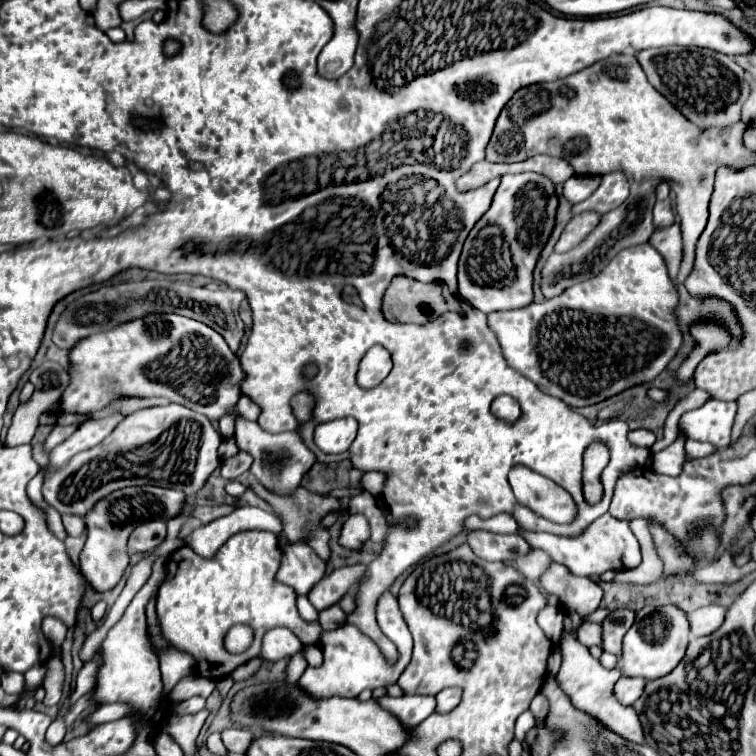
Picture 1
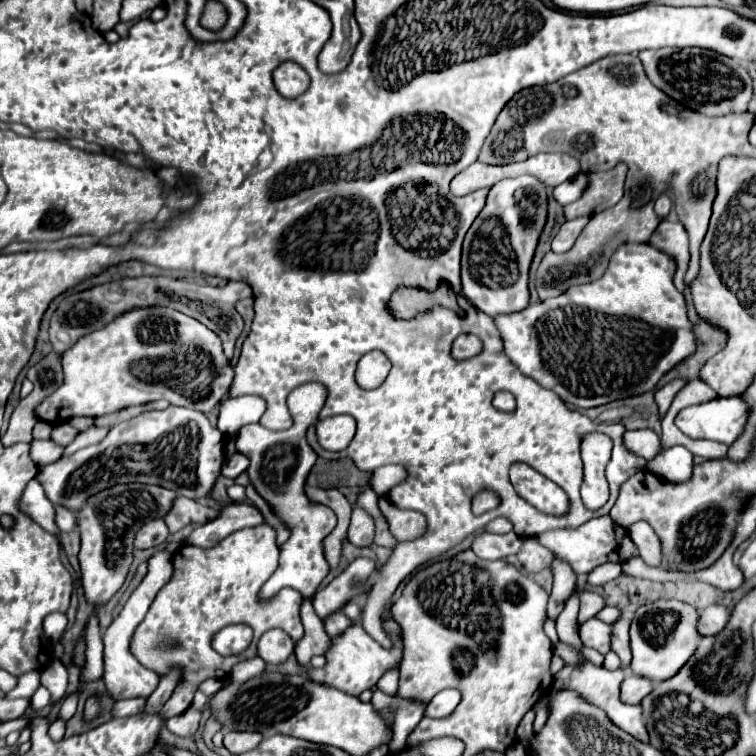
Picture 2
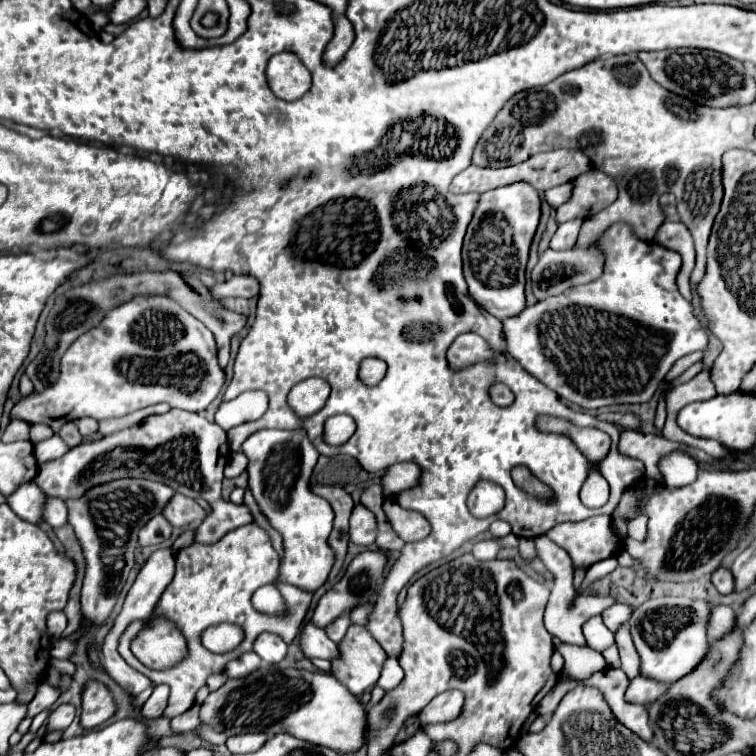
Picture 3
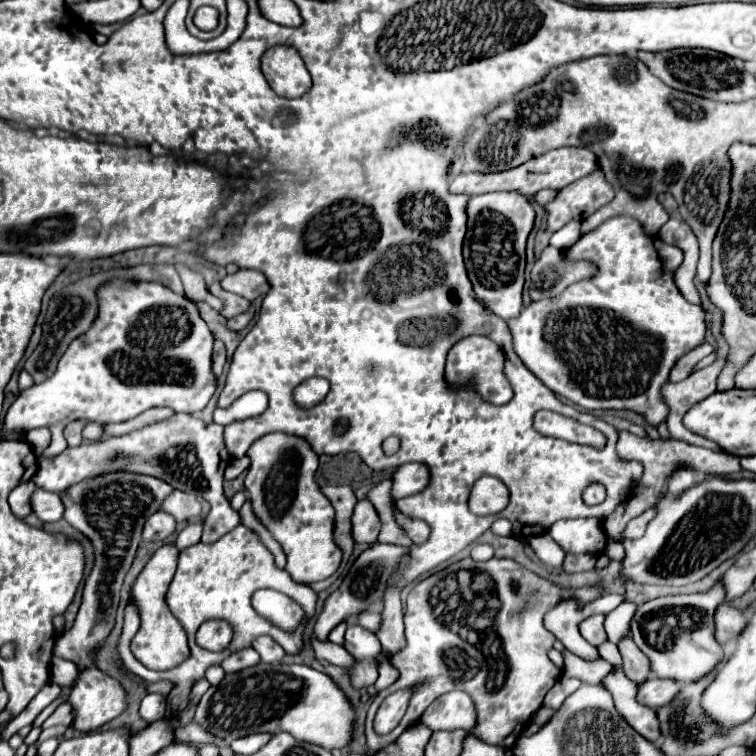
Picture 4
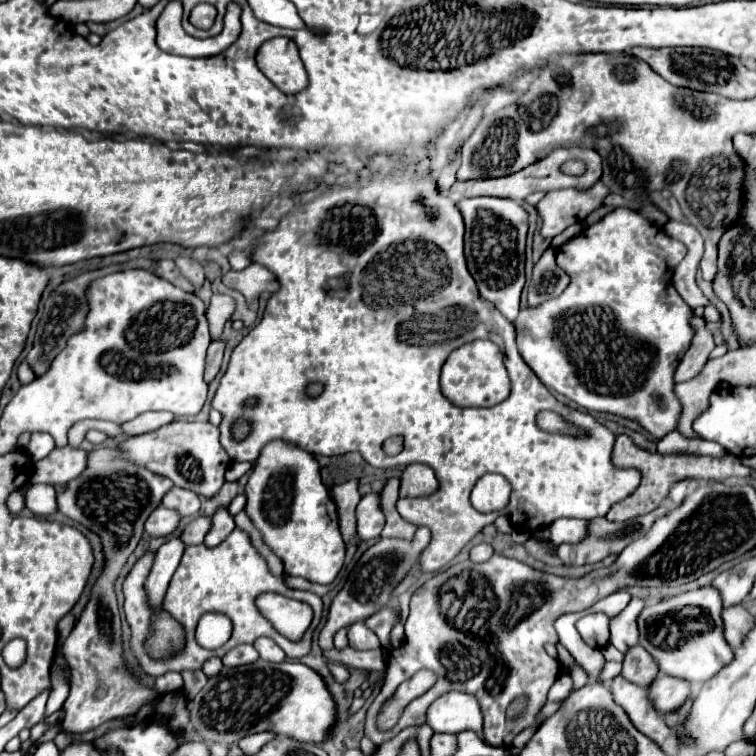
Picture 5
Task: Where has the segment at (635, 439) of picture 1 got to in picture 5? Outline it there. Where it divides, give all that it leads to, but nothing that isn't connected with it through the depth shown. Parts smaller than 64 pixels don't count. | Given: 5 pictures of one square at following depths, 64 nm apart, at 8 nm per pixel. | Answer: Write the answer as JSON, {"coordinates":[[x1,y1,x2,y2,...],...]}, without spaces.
{"coordinates":[[620,434,616,438,612,460,618,468,638,468,642,472,642,482,634,490,632,496,628,496,626,500,622,500,622,502,618,502,610,508,610,512,606,516,610,522,624,522,624,520,630,520,634,516,642,516,644,512,652,512,660,504,660,500,668,494,670,486,674,482,682,480,682,478,702,478,702,480,722,482,724,478,730,478,730,476,744,478,744,476,752,474,752,470,742,466,740,460,732,454,726,454,722,458,704,456,704,454,660,454,660,452,650,452,650,450,644,450,644,448,636,446,632,442,632,438,626,436,626,434]]}

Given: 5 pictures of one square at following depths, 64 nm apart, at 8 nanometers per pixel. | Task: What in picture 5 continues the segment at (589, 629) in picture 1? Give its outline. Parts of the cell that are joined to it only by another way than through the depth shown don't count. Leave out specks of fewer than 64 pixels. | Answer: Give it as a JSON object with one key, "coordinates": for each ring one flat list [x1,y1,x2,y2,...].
{"coordinates":[[588,614,578,622,578,632,582,640,592,648,602,648,608,644,608,616]]}

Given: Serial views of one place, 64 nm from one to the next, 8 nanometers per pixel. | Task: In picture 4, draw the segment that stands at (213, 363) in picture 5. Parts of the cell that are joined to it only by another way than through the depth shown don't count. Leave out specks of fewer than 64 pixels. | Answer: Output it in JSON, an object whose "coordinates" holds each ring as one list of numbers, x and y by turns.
{"coordinates":[[222,340,214,342,214,356,212,358,214,358,214,374,218,376,226,364,226,346]]}

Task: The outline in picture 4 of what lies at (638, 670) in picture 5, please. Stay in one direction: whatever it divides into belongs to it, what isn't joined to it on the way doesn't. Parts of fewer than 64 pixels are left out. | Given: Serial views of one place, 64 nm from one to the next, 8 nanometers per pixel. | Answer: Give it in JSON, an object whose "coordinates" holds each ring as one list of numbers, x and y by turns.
{"coordinates":[[624,636,618,642,618,648,620,648,622,660,624,660,624,664,622,664,624,674,632,682,636,682,636,684,644,682,648,678,648,674,650,674,650,668,648,668,650,662,648,662,648,658,638,650,638,646,634,644,634,640,630,636]]}

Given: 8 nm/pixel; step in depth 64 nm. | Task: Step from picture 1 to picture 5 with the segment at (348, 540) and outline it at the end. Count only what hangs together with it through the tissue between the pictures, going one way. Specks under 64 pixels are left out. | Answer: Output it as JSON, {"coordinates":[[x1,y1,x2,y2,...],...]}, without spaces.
{"coordinates":[[378,492,366,494,356,506,356,532,360,540,374,540,384,528,384,514,380,510]]}

